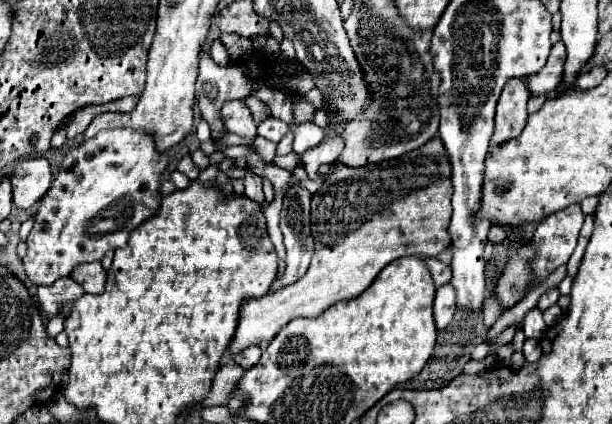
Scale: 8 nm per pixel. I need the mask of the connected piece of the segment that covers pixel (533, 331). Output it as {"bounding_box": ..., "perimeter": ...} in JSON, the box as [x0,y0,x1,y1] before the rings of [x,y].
{"bounding_box":[524,309,546,339],"perimeter":[[[530,309],[526,315],[524,315],[524,335],[526,339],[540,339],[542,333],[546,329],[546,323],[542,319],[542,313],[538,309]]]}

